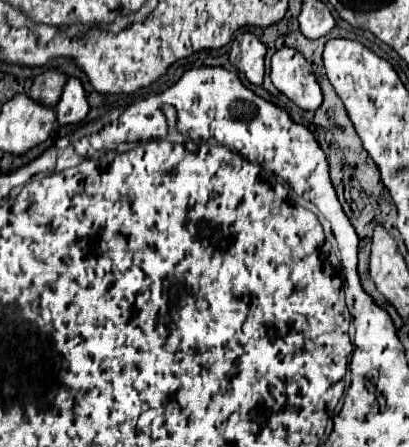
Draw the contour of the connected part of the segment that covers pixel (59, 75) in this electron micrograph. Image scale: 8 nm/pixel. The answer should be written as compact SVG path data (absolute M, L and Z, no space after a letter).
M59 69L43 71L33 79L31 97L37 101L43 101L45 105L57 105L65 81L67 81L67 75Z

